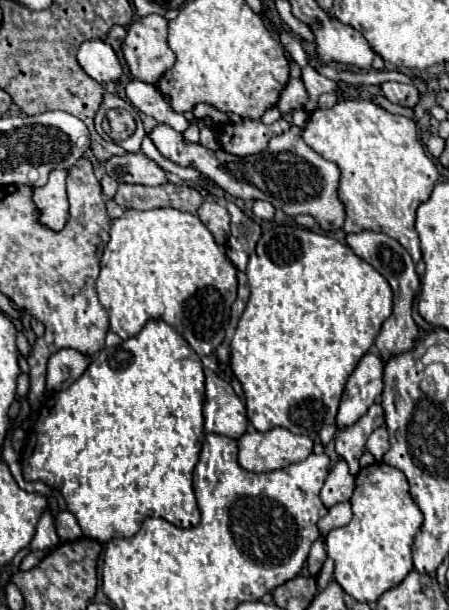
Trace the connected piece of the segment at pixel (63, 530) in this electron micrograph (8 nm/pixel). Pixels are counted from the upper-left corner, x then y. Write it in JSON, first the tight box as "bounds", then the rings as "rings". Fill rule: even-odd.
{"bounds":[56,511,82,543],"rings":[[[62,511],[56,517],[56,531],[58,531],[58,537],[62,543],[76,541],[82,537],[82,529],[78,527],[78,523],[76,523],[74,515],[70,515],[70,511]]]}

